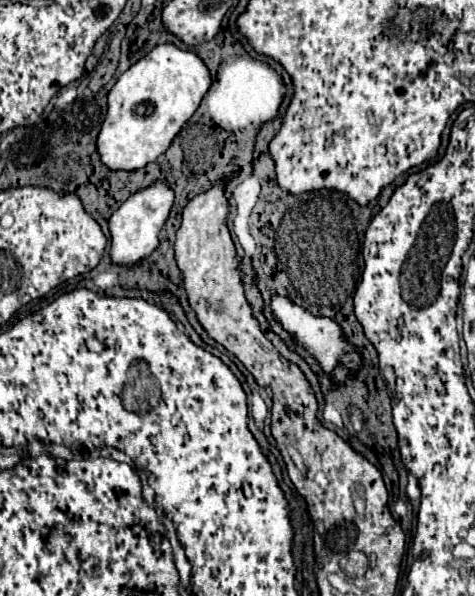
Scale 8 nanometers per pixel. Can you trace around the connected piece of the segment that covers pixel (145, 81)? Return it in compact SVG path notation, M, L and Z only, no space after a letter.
M159 44L147 52L139 62L135 62L127 72L119 76L115 86L109 90L107 118L101 126L97 138L97 150L105 166L111 170L137 170L149 162L155 162L183 128L187 118L191 118L211 88L211 74L205 62L191 50L181 50L175 44Z

